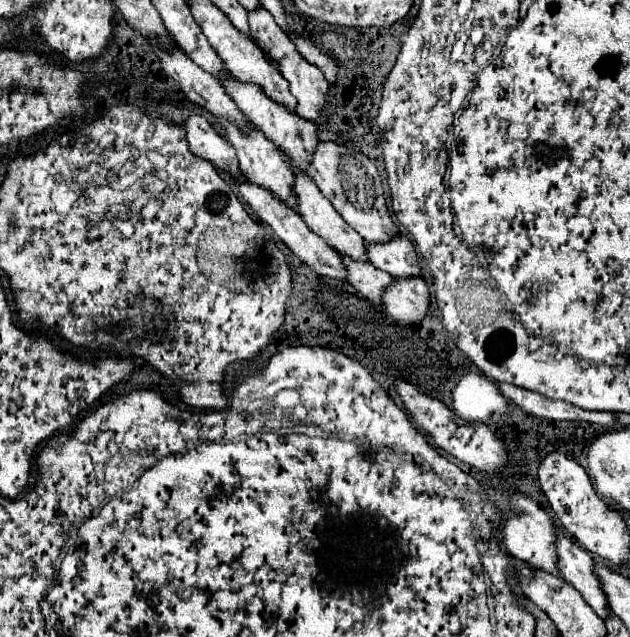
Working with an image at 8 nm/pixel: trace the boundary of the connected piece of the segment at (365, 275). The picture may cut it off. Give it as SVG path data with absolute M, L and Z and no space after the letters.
M344 257L342 261L346 265L350 285L368 301L382 305L382 291L394 281L392 275L386 275L386 271L376 269L372 263L356 263L350 257Z

